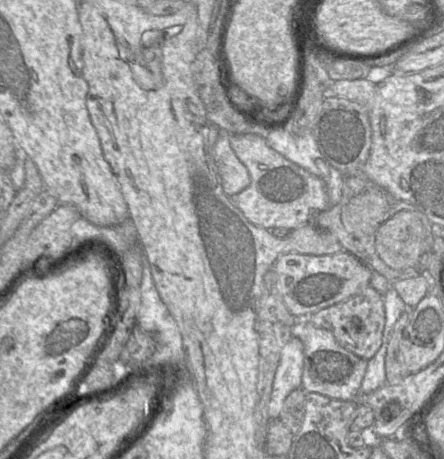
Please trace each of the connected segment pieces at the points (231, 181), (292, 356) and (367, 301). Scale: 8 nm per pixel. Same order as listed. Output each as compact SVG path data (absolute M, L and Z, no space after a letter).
M220 129L214 145L214 160L223 191L227 196L242 192L251 182L248 169L231 148L230 135L227 131Z
M291 337L281 351L268 404L268 416L276 418L286 397L295 389L302 388L304 346L297 337Z
M369 285L348 299L313 313L310 322L331 331L337 342L346 350L370 360L382 344L385 325L384 296Z

